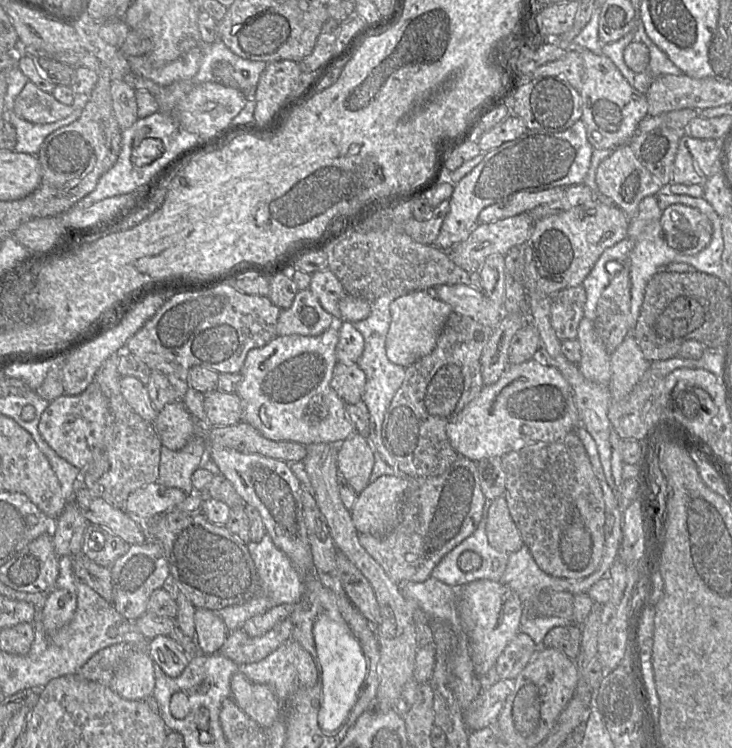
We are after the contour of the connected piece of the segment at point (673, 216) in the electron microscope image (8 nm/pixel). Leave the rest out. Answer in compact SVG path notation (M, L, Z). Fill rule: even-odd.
M672 204L663 210L660 224L667 244L683 255L696 255L708 246L713 228L696 208Z

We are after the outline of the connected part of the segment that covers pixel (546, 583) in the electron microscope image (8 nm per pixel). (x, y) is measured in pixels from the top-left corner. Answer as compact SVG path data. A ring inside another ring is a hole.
M524 545L520 550L510 553L509 561L502 576L501 583L509 586L519 595L523 607L528 612L528 618L535 618L539 616L533 615L533 605L541 590L550 588L555 591L567 591L573 595L587 593L589 588L599 579L601 579L601 574L598 578L597 576L593 576L589 579L587 579L587 577L581 579L570 579L549 575L539 567L529 548Z

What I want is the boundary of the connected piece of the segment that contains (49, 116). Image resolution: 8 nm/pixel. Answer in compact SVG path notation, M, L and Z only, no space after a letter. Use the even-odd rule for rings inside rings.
M28 81L14 102L14 112L34 124L48 124L68 117L74 111Z

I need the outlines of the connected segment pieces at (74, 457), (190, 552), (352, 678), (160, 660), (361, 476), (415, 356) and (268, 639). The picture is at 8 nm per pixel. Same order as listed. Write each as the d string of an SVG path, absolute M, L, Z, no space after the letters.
M93 381L79 395L63 395L51 401L40 417L38 431L59 457L82 470L96 456L96 451L102 448L108 413L108 400L99 385Z
M176 509L141 524L145 526L148 540L157 541L162 545L171 577L195 608L219 611L229 606L244 604L260 594L261 580L247 544L232 534L225 525L211 523L201 512Z
M323 615L316 622L313 632L323 687L318 722L324 732L332 732L344 723L352 710L357 693L368 673L368 663L358 640L343 623Z
M164 635L155 636L149 640L148 653L171 678L178 677L190 661L190 657L179 648L176 642Z
M354 432L338 444L337 465L340 477L357 494L369 484L375 460L367 438Z
M414 291L396 298L390 304L391 322L385 342L387 358L407 368L430 354L452 312L452 308L435 297L432 291Z
M290 618L283 620L259 637L249 637L242 629L229 631L218 653L238 665L259 662L290 640L292 632L293 624Z

